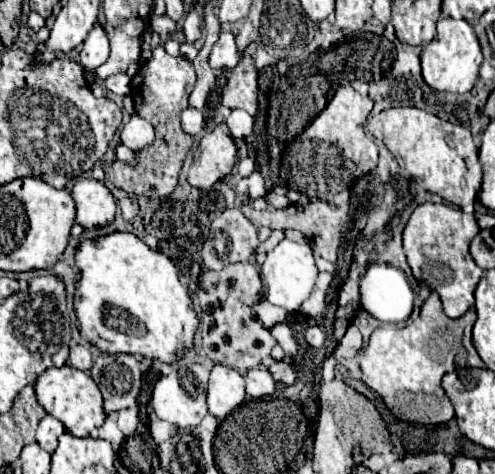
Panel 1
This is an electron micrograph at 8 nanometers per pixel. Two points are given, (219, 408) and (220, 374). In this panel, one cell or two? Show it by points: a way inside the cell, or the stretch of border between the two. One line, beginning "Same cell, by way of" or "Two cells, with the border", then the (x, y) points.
Same cell, by way of (222, 391)

